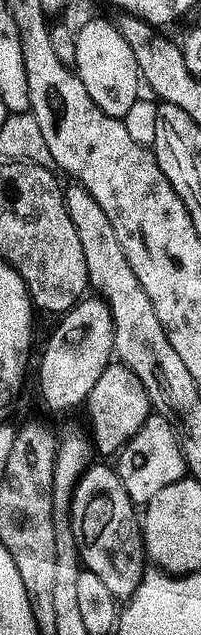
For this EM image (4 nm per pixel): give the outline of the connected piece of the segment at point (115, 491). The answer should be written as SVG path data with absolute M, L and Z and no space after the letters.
M99 462L93 463L88 471L80 478L79 484L76 485L71 497L72 503L72 532L76 535L76 540L81 544L79 559L82 561L85 569L91 570L106 582L110 589L110 594L114 594L117 601L124 602L135 593L140 587L141 580L146 575L146 555L145 555L145 536L142 531L142 520L137 514L137 505L133 504L130 494L126 494L126 486L122 478L117 474L115 467Z

